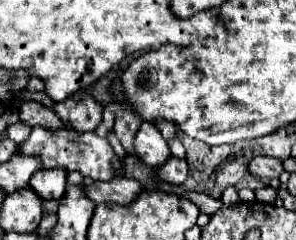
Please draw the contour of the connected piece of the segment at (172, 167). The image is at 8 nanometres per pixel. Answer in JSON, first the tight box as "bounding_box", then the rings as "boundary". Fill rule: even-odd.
{"bounding_box":[158,156,188,184],"boundary":[[[170,156],[166,160],[166,164],[162,164],[158,170],[158,176],[164,180],[164,182],[170,182],[170,184],[182,184],[186,178],[188,178],[188,164],[176,156]]]}

